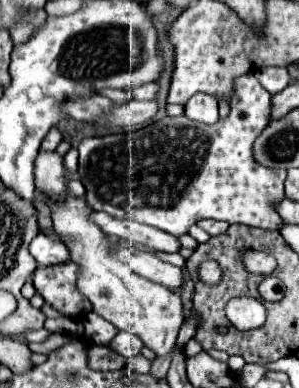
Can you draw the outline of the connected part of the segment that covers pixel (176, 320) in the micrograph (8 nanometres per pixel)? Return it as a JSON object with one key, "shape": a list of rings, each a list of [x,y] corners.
{"shape":[[[39,151],[35,159],[35,185],[37,191],[51,193],[61,199],[61,207],[53,211],[53,229],[71,241],[71,259],[81,265],[77,287],[91,301],[93,311],[113,323],[117,329],[139,335],[157,357],[173,353],[179,327],[185,319],[181,297],[171,293],[167,287],[133,273],[125,263],[115,259],[107,235],[87,217],[91,213],[91,207],[85,203],[85,199],[67,193],[63,157],[59,157],[57,153]]]}

